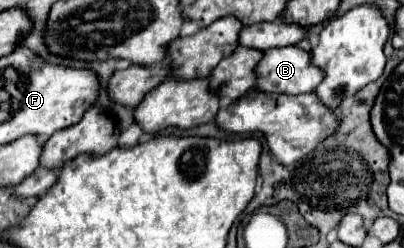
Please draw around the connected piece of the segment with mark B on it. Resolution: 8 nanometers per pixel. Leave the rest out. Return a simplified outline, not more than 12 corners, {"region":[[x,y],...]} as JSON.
{"region":[[302,48],[266,50],[254,88],[296,96],[324,78]]}

